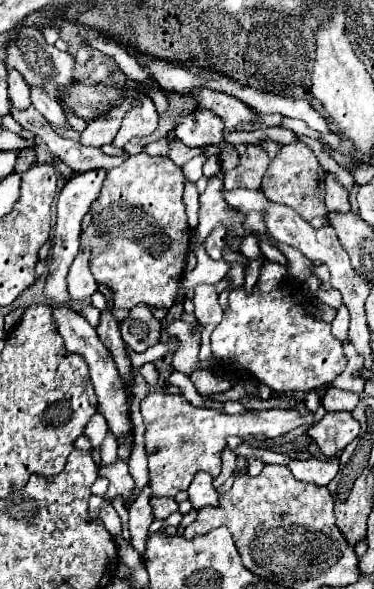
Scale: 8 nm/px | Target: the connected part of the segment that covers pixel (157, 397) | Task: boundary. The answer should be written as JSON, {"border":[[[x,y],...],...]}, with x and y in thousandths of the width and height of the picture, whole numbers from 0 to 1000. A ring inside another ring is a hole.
{"border":[[[401,664],[380,684],[374,701],[385,708],[390,735],[385,759],[396,769],[401,793],[401,834],[406,844],[465,844],[476,834],[503,830],[519,803],[551,800],[567,810],[583,810],[594,800],[594,766],[610,759],[604,742],[636,739],[647,745],[679,739],[749,742],[802,722],[834,722],[840,708],[791,708],[781,698],[717,694],[717,698],[652,698],[631,705],[588,701],[556,691],[519,691],[492,677],[492,671],[417,667]]]}

